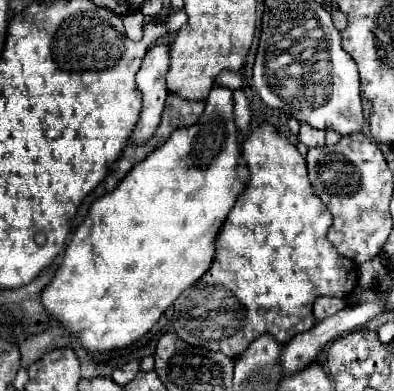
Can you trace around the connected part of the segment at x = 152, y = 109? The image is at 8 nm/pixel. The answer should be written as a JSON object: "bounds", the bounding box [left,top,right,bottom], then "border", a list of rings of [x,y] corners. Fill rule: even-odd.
{"bounds":[128,45,168,145],"border":[[[154,45],[142,61],[142,67],[136,75],[136,85],[142,93],[142,111],[140,119],[128,139],[128,145],[146,143],[160,125],[160,115],[164,111],[166,101],[166,71],[168,71],[168,45]]]}

